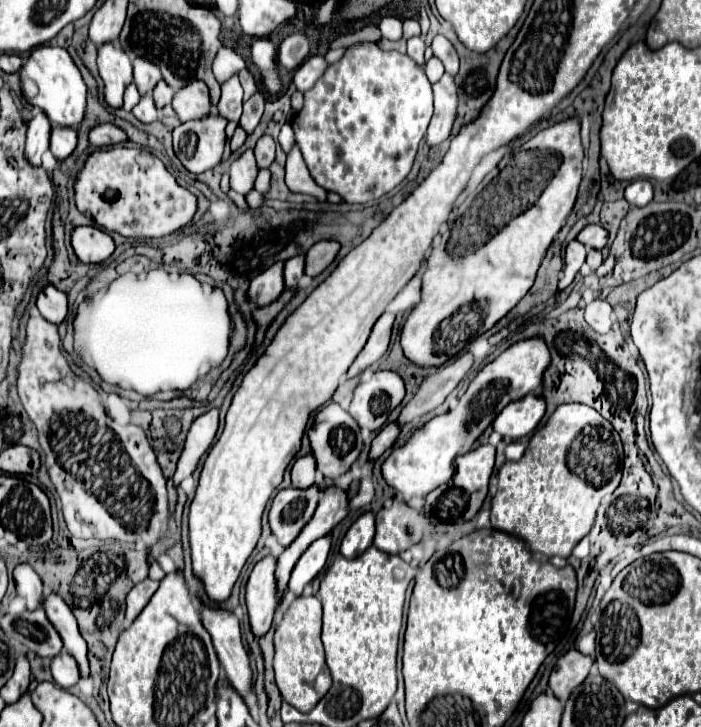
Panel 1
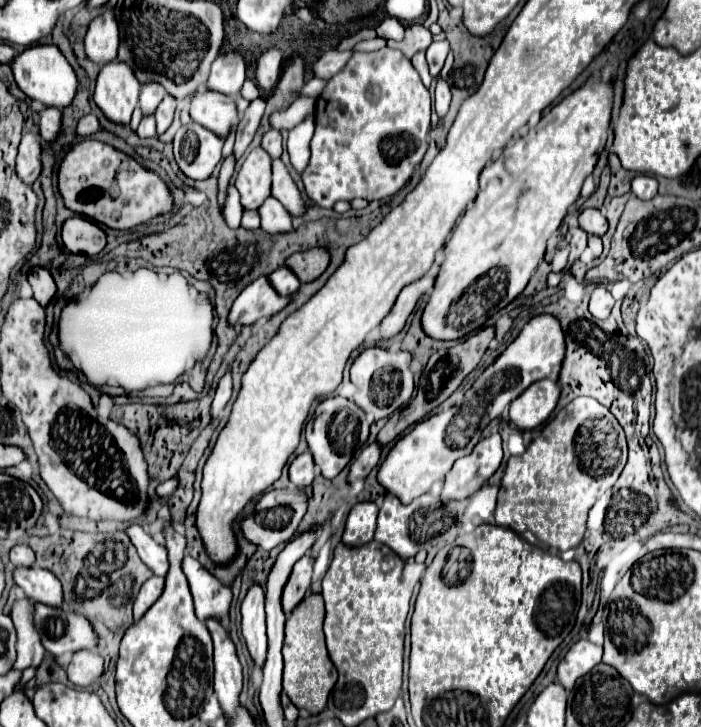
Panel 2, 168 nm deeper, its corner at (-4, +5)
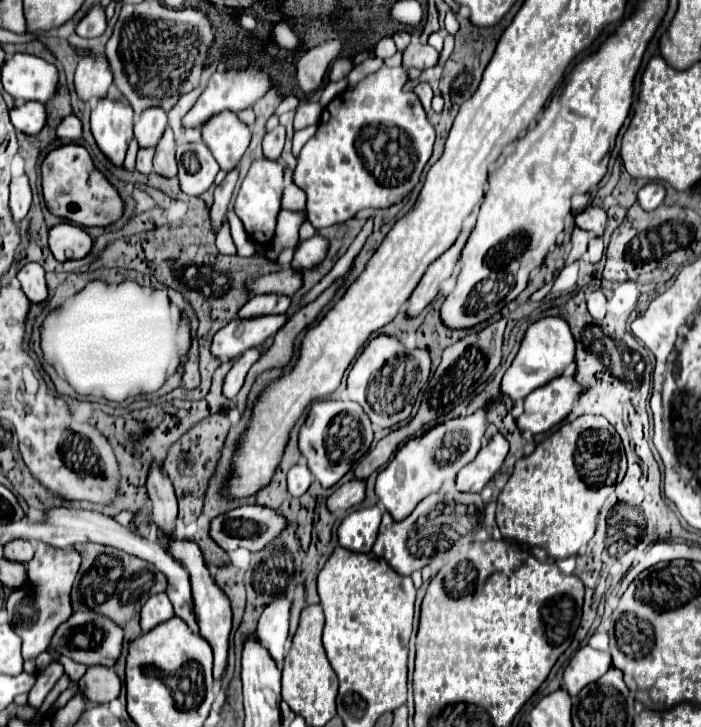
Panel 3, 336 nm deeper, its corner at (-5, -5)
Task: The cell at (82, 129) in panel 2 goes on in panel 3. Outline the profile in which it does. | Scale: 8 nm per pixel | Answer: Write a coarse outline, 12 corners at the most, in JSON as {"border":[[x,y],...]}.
{"border":[[77,116],[65,118],[57,136],[79,140],[83,134],[81,120]]}

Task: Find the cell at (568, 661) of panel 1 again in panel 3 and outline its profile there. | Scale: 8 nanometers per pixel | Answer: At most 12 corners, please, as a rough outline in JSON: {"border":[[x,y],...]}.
{"border":[[575,652],[563,674],[569,694],[611,668],[609,652]]}

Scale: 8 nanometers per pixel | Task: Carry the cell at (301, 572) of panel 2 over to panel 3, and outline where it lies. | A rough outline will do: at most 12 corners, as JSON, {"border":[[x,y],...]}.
{"border":[[275,598],[261,614],[257,640],[275,662],[289,638],[291,598]]}

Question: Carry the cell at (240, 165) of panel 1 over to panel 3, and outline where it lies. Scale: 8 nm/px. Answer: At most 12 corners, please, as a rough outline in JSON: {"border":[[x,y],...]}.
{"border":[[283,164],[249,168],[235,214],[265,248],[281,210]]}

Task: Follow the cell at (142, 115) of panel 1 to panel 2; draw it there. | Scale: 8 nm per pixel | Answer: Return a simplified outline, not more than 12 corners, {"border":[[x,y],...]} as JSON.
{"border":[[154,116],[142,118],[138,132],[140,138],[156,134]]}

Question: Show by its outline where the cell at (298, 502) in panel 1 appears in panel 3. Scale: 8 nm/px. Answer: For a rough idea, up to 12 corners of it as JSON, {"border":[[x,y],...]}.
{"border":[[245,504],[211,522],[225,550],[261,552],[285,530],[281,510]]}

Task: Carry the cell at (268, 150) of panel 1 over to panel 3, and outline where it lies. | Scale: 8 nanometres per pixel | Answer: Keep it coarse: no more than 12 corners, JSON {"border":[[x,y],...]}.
{"border":[[277,126],[263,138],[265,158],[279,160],[285,128]]}

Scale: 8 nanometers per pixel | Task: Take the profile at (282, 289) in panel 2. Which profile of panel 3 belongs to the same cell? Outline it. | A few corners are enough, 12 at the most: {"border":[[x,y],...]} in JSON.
{"border":[[255,294],[239,310],[241,318],[283,314],[291,298]]}

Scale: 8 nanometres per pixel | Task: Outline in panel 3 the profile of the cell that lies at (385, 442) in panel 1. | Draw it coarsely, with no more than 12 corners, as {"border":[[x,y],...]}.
{"border":[[351,478],[327,500],[331,512],[343,512],[365,498],[365,480]]}

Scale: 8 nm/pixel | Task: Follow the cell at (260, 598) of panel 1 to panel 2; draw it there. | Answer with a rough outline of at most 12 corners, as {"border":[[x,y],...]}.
{"border":[[264,588],[242,602],[242,636],[256,664],[266,660]]}

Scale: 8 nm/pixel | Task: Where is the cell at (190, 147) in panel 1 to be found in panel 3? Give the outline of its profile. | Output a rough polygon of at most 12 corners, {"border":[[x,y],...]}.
{"border":[[203,142],[177,146],[181,190],[201,196],[219,166]]}

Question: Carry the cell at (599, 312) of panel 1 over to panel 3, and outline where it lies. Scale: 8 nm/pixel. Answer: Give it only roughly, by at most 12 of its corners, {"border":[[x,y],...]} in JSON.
{"border":[[601,290],[587,298],[589,314],[597,320],[607,314],[607,300]]}

